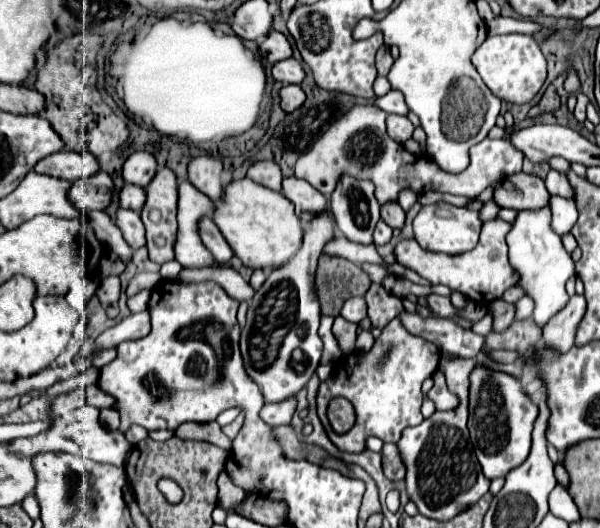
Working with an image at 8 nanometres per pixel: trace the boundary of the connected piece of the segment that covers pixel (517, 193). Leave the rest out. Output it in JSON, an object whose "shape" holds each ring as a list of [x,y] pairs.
{"shape":[[[523,171],[505,177],[503,181],[493,185],[493,201],[499,207],[509,209],[539,209],[547,205],[547,189],[543,179],[537,175],[527,175]]]}

